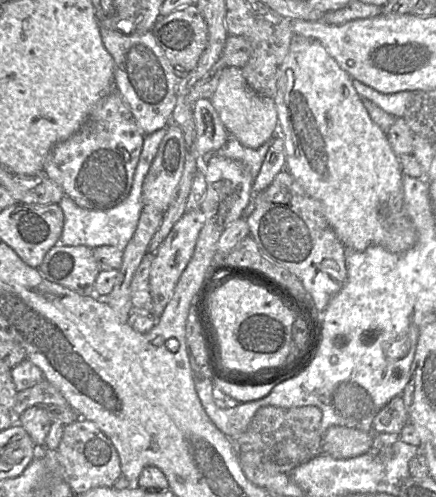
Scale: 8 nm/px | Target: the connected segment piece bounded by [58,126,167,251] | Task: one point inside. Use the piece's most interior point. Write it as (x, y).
(115, 227)

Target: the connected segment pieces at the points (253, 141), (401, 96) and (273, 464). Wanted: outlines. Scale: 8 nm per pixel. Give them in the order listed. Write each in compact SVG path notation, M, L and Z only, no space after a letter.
M224 68L210 101L229 134L238 139L243 146L256 149L273 136L278 122L274 101L254 91L248 85L240 68Z
M356 79L352 80L352 85L362 98L373 102L380 109L395 118L403 117L416 93L411 91L401 91L383 94Z
M313 405L282 408L264 406L257 410L247 430L238 438L231 439L236 444L236 454L242 463L254 465L271 474L290 474L294 469L321 452L322 413Z

